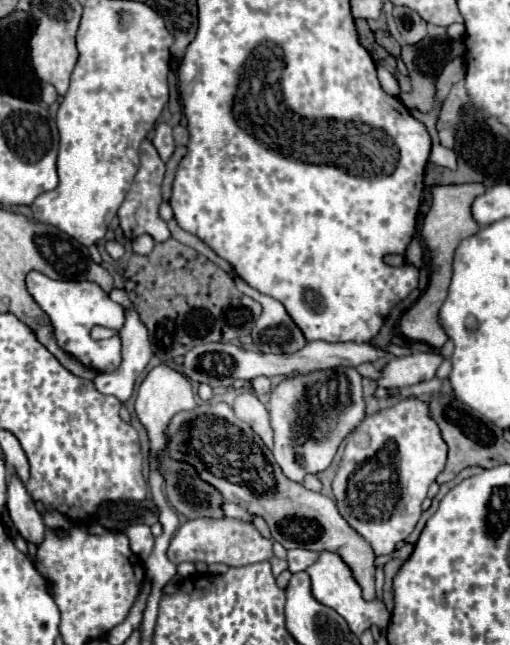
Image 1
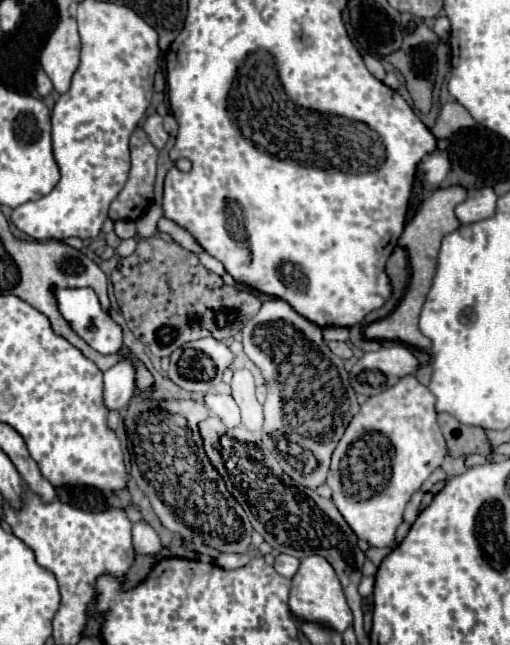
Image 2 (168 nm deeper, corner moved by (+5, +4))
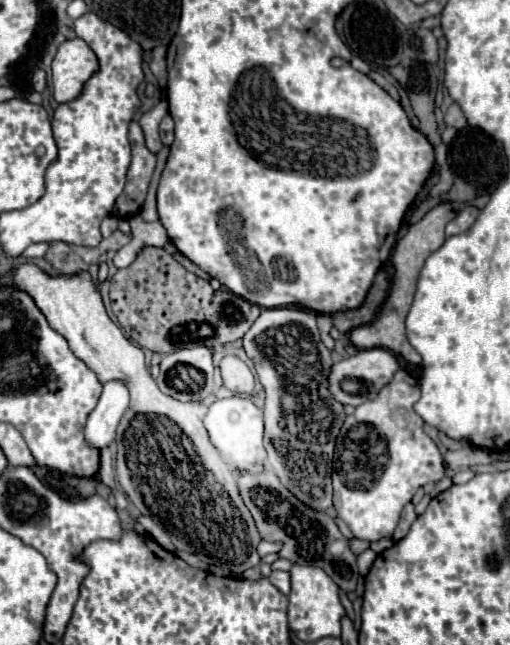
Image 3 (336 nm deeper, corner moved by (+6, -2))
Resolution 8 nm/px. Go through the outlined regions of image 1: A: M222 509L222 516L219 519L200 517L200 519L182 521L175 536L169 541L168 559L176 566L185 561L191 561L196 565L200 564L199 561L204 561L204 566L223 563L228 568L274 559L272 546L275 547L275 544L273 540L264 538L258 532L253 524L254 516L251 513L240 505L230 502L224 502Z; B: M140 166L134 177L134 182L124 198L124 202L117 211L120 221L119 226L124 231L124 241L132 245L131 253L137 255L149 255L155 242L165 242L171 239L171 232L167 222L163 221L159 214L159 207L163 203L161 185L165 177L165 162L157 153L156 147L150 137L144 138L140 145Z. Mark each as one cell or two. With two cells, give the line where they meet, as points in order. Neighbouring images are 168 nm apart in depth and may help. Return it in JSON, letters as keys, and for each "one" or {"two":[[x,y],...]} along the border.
{"A":{"two":[[222,515],[224,514],[252,524]]},"B":{"two":[[128,241],[140,234],[146,233],[152,237],[154,242]]}}

